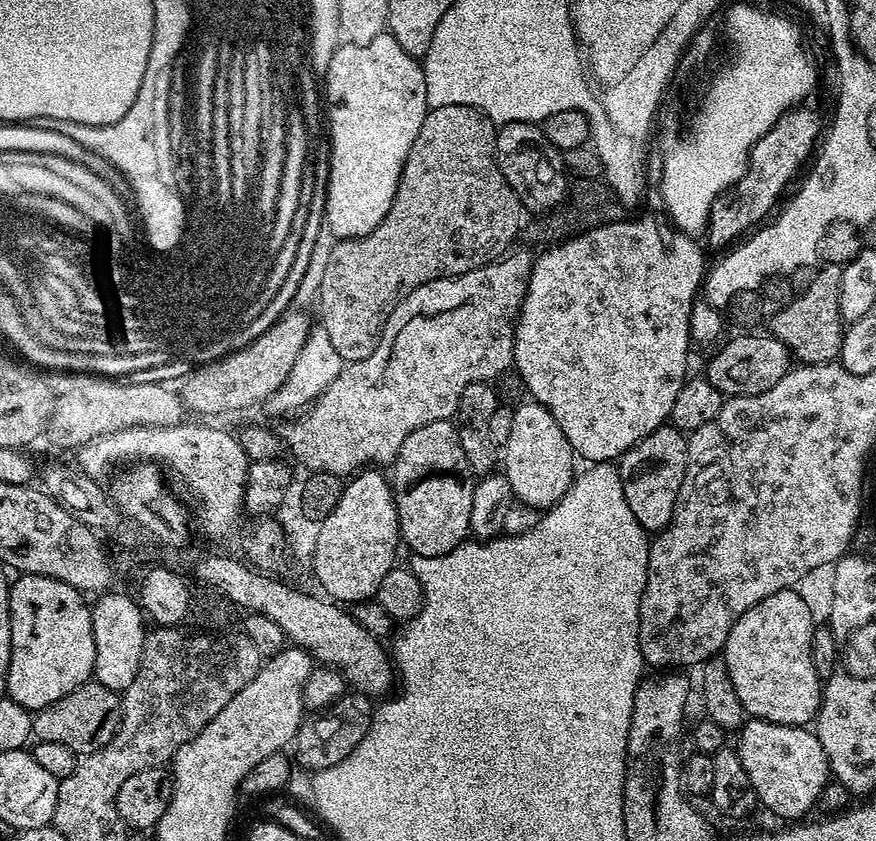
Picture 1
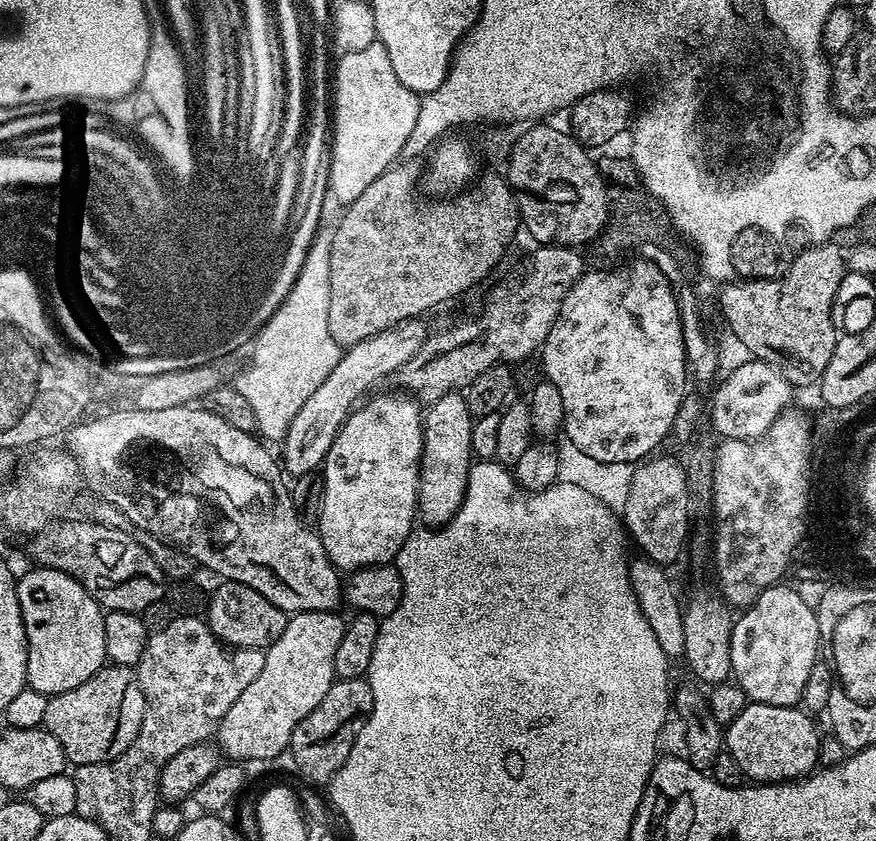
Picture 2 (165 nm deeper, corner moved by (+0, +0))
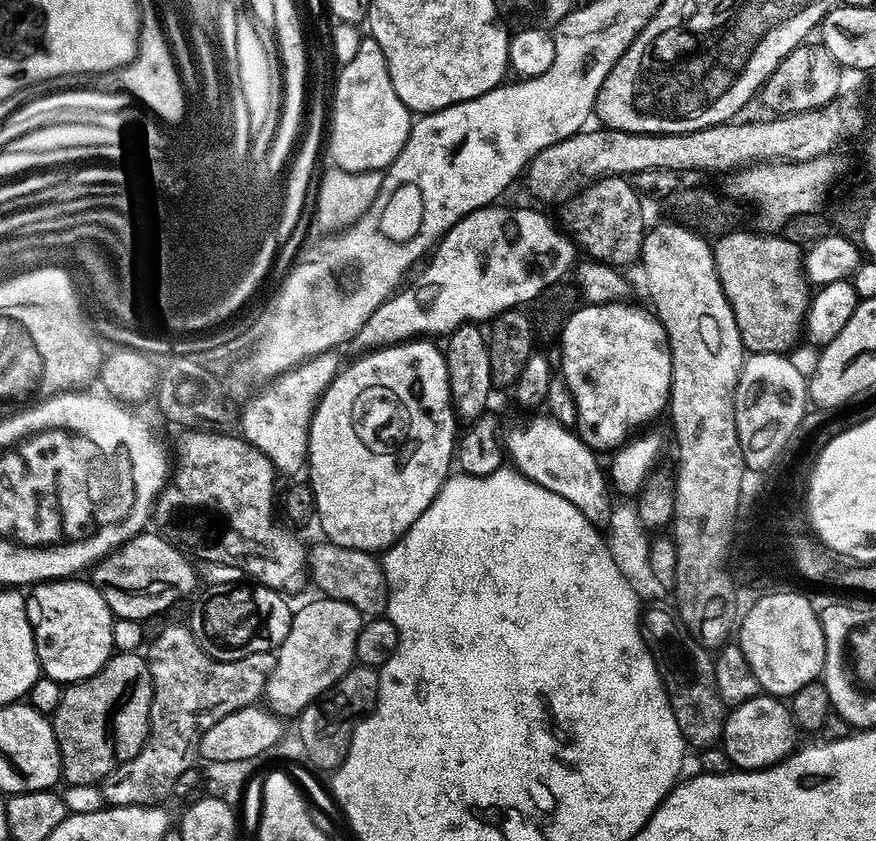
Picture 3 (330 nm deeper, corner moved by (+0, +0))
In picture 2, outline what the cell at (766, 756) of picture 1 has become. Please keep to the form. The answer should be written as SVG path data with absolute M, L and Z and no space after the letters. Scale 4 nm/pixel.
M749 703L726 728L726 750L749 781L758 784L781 784L783 780L798 780L813 771L818 764L821 733L803 707L770 706Z

